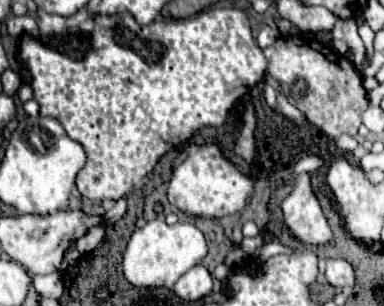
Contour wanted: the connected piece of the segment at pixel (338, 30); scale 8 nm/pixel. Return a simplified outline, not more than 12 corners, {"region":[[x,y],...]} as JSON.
{"region":[[338,18],[332,36],[356,50],[354,64],[362,62],[364,46],[352,18]]}

